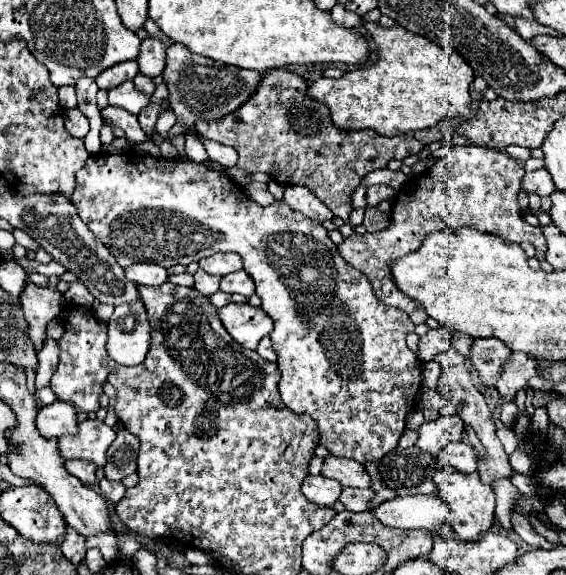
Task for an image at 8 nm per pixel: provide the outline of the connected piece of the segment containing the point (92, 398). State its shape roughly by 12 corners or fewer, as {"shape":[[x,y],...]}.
{"shape":[[67,308],[51,390],[77,412],[99,408],[115,366],[107,324]]}

